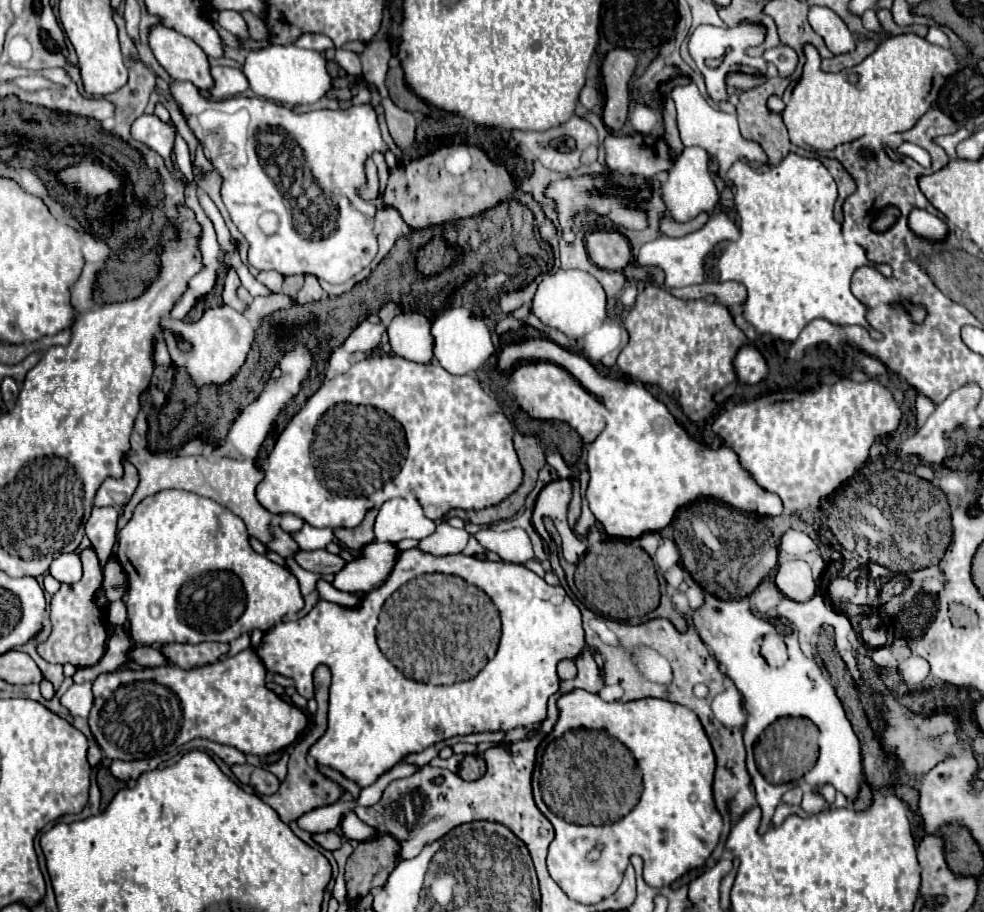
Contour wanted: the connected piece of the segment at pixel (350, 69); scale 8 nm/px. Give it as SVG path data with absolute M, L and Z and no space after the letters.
M336 50L336 62L340 64L342 70L346 70L348 74L358 76L360 74L360 56L354 52L344 52L344 50Z

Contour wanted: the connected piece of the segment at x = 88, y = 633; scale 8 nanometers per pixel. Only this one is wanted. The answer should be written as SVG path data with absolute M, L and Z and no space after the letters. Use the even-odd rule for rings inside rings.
M84 550L80 554L84 574L82 580L76 584L62 584L62 588L52 596L50 602L50 620L52 620L52 634L44 644L38 644L38 652L44 660L52 664L74 664L78 668L94 666L106 648L106 628L104 628L104 614L94 606L92 596L102 582L102 570L98 568L98 558L94 550Z

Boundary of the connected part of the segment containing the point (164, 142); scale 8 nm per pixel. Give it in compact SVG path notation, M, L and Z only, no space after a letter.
M142 114L132 124L132 136L136 140L144 142L146 146L150 146L152 150L156 150L160 156L164 156L168 168L172 170L170 150L174 146L174 138L176 138L176 126L172 120L164 122L156 114Z

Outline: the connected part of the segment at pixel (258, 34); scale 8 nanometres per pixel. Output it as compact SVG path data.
M242 12L242 16L244 16L244 20L248 22L248 28L250 28L250 38L254 40L254 42L266 42L268 40L268 28L266 28L266 24L260 20L260 18L256 18L252 12Z

